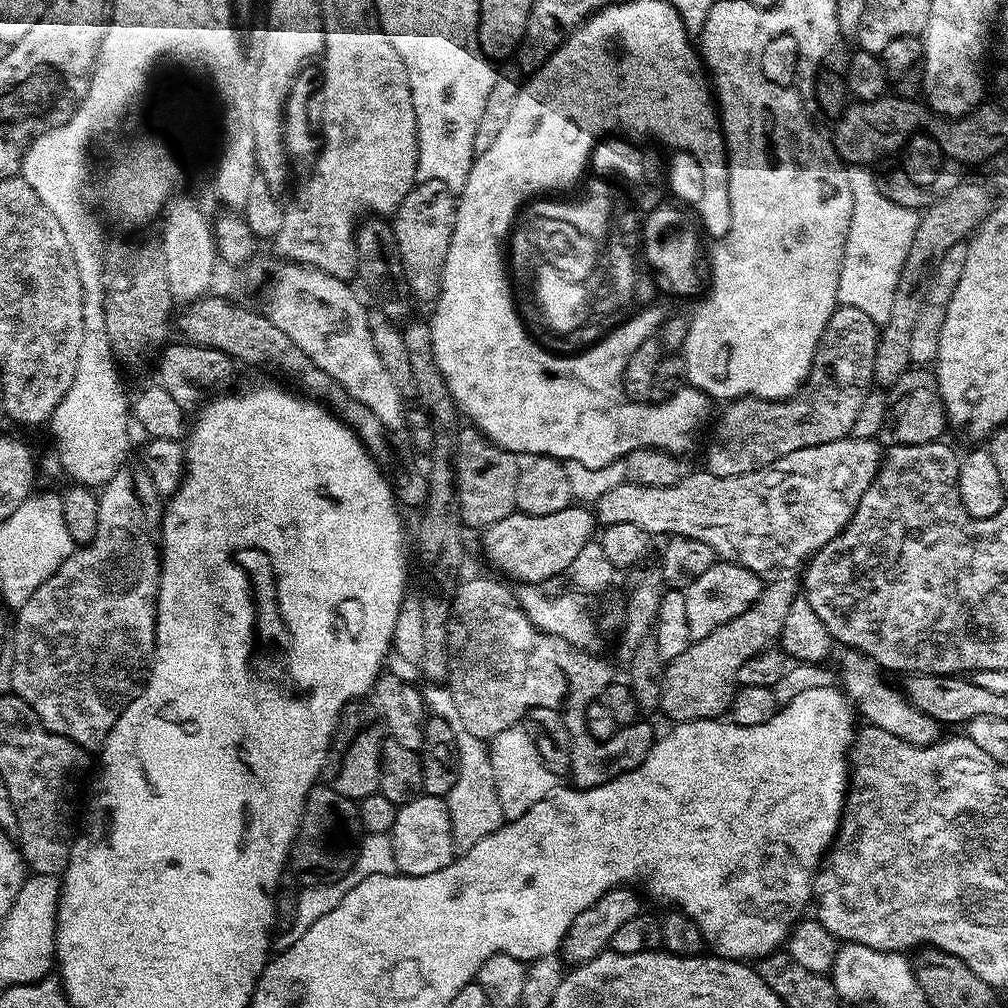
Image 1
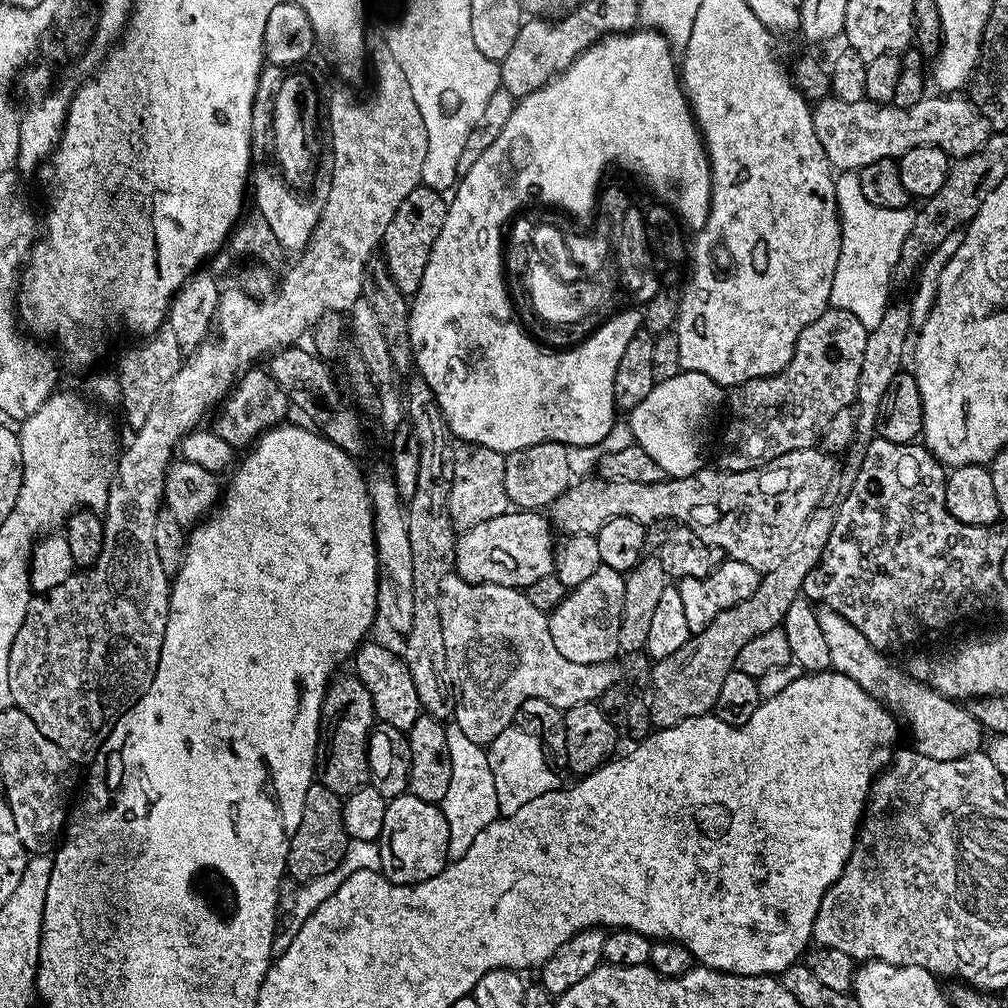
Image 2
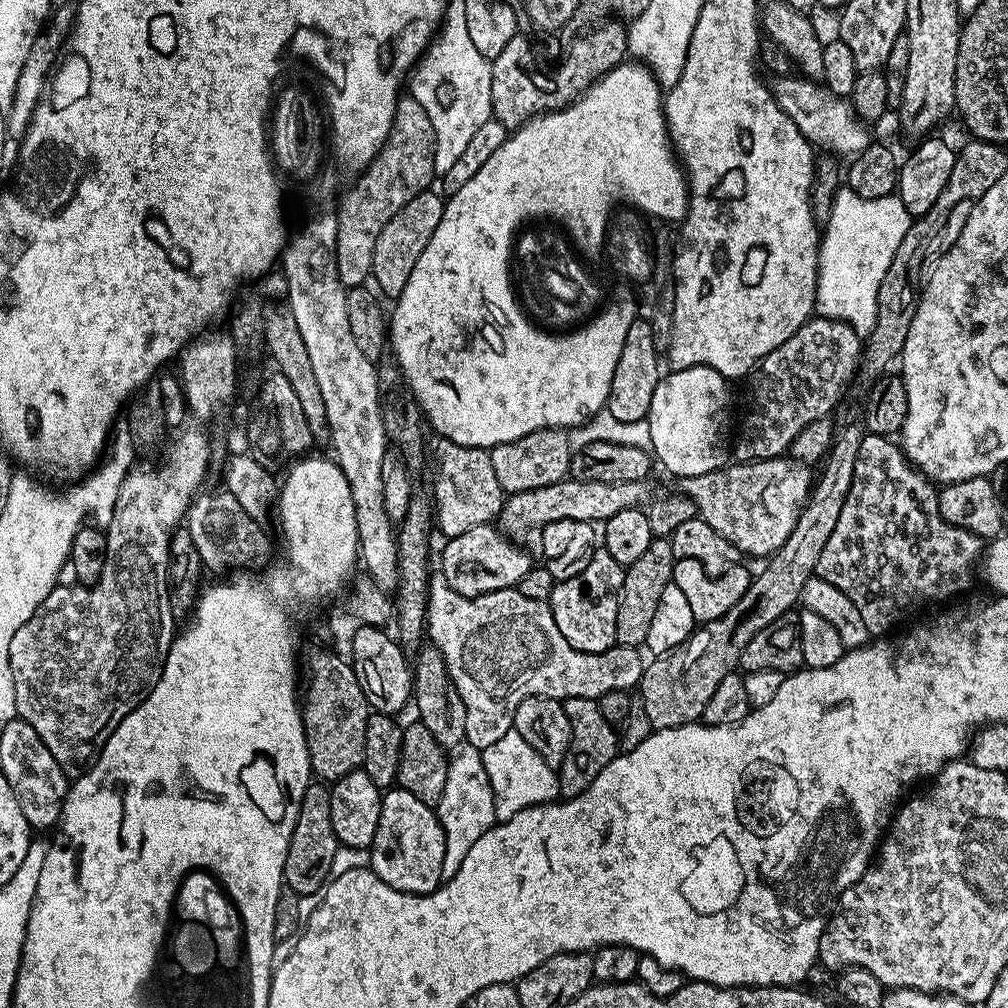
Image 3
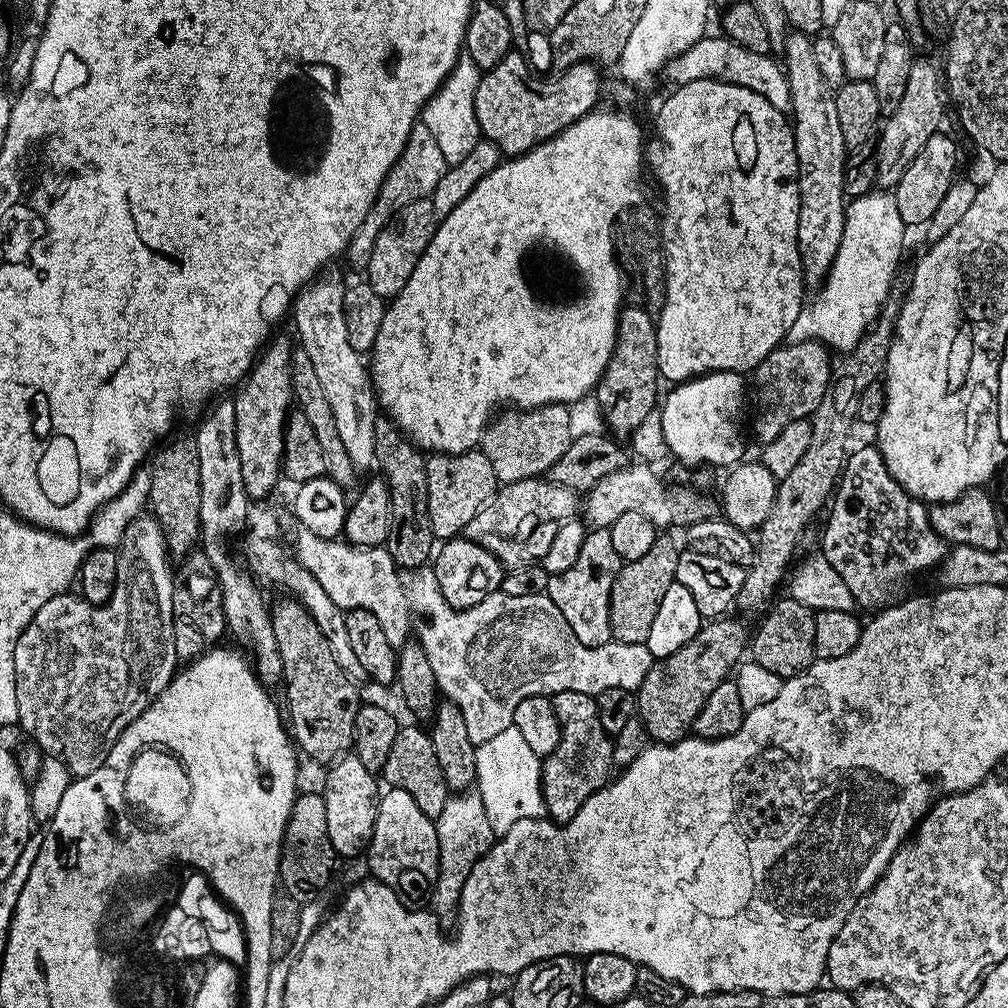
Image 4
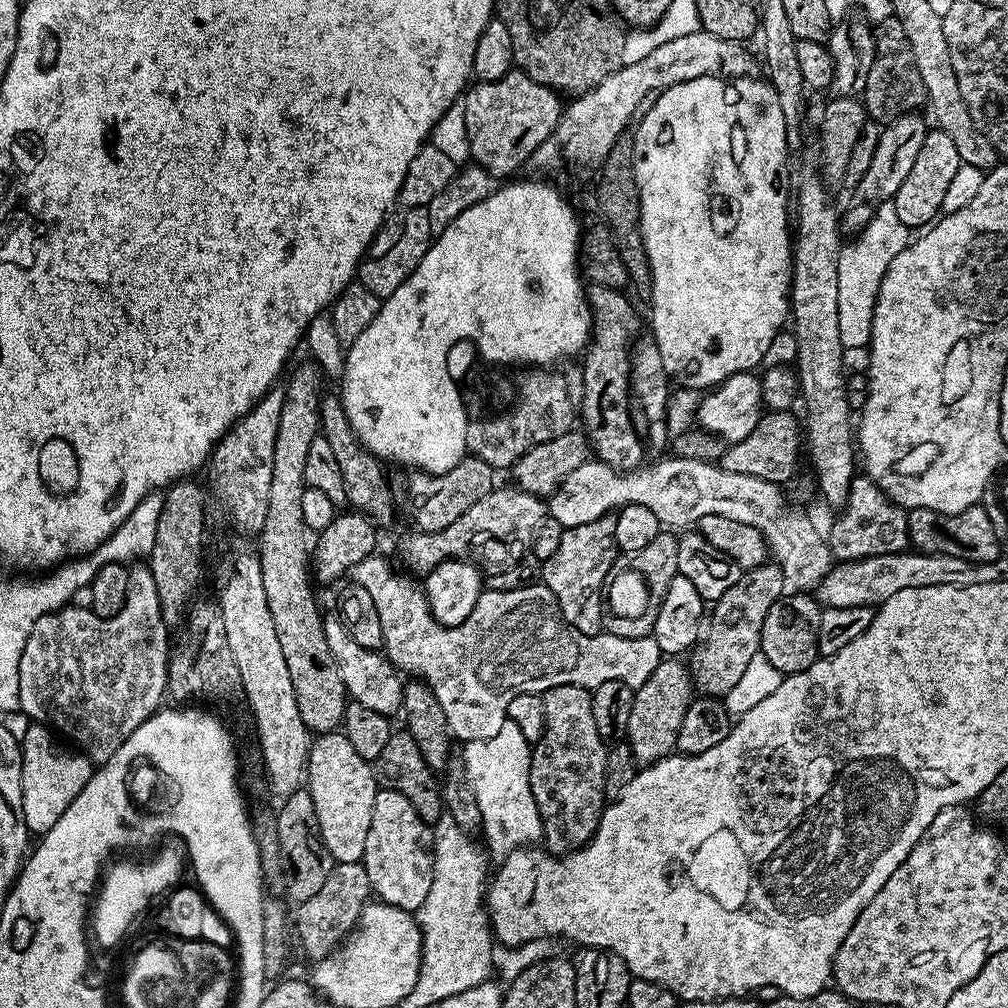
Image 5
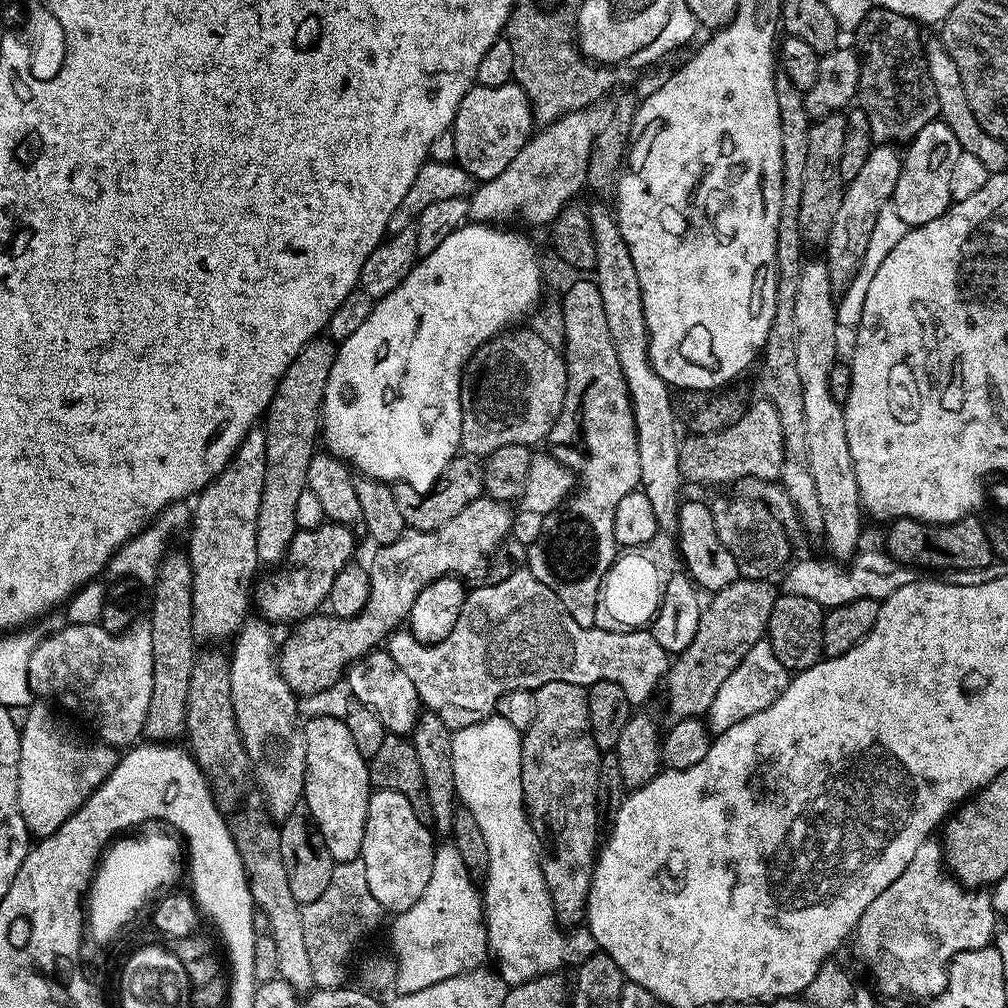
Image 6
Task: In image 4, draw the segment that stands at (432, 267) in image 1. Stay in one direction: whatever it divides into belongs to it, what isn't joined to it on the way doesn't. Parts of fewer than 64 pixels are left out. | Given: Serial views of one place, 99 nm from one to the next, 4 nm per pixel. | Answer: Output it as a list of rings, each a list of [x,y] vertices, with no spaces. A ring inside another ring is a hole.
[[[413,198],[408,204],[401,204],[395,216],[378,234],[374,242],[374,254],[370,254],[370,262],[366,269],[366,283],[374,290],[374,294],[385,298],[395,298],[402,286],[410,282],[410,274],[414,274],[414,266],[418,266],[418,258],[430,246],[430,238],[436,233],[438,217],[431,199]]]

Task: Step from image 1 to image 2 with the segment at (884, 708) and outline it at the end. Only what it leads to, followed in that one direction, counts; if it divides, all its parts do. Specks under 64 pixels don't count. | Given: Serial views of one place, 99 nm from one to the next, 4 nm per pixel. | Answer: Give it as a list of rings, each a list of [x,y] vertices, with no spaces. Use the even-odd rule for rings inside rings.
[[[822,606],[817,609],[817,614],[818,622],[821,623],[821,629],[825,634],[825,641],[829,643],[832,668],[854,679],[876,700],[883,703],[886,708],[897,712],[902,720],[904,718],[914,742],[912,744],[913,751],[922,754],[923,757],[937,759],[938,761],[954,761],[960,757],[972,755],[983,747],[986,738],[985,729],[968,712],[967,707],[951,697],[943,696],[940,692],[934,691],[928,685],[921,683],[920,680],[913,679],[905,669],[902,671],[894,666],[885,653],[872,646],[860,630],[857,630],[855,626],[852,626],[846,618],[836,611]]]

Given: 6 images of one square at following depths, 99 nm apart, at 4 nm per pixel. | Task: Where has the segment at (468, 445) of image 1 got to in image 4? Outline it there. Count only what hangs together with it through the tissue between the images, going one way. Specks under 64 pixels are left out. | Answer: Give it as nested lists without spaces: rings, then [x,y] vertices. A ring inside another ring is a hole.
[[[479,450],[471,452],[437,452],[427,457],[424,464],[422,480],[427,485],[429,494],[430,530],[435,539],[443,542],[459,537],[468,522],[496,494],[498,481],[494,474],[494,466],[490,466],[490,458]]]

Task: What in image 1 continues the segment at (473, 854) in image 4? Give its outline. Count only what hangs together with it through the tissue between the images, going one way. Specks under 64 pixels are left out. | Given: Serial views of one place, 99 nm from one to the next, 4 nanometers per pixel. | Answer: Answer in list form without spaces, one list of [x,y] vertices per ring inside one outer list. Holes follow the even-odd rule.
[[[430,682],[421,689],[421,696],[424,699],[425,709],[431,715],[445,719],[455,734],[459,756],[458,782],[454,782],[454,786],[448,792],[446,803],[452,827],[452,846],[457,853],[463,854],[470,850],[470,846],[482,842],[486,834],[494,834],[494,830],[498,830],[506,823],[502,806],[498,803],[498,786],[494,786],[494,772],[490,765],[488,744],[487,741],[475,737],[463,725],[449,687],[438,682]]]

